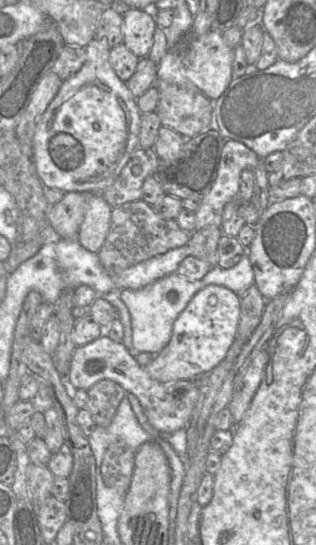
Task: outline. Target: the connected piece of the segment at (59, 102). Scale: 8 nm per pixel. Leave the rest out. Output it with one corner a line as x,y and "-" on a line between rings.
93,38
85,49
84,65
77,73
63,81
57,95
42,115
33,138
33,152
37,174
43,186
59,188
64,192
101,194
113,184
133,152
141,147
139,133
142,112
126,82
114,71
110,62
111,48
106,42

